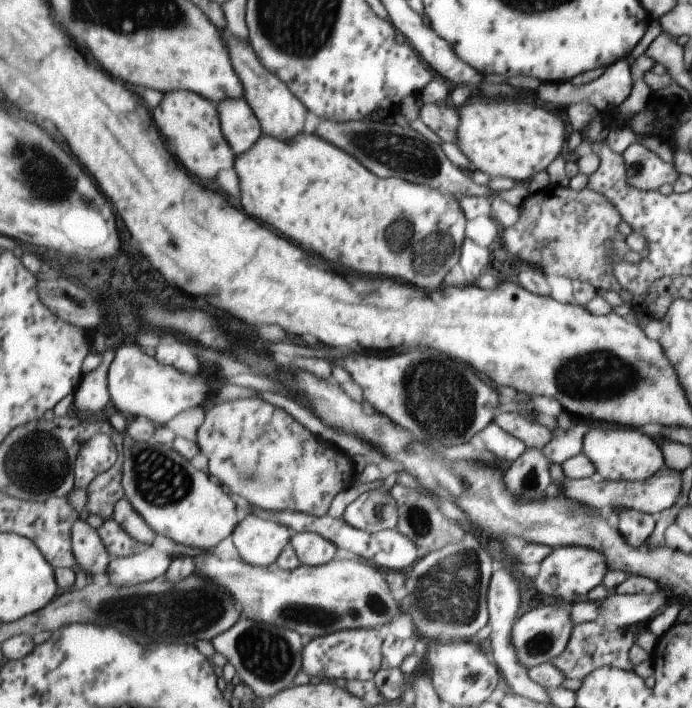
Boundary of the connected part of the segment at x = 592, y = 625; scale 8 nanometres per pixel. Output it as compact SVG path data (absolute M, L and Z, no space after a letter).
M599 621L586 622L586 624L574 625L573 633L560 657L553 658L553 663L566 679L585 680L593 670L601 667L614 666L622 670L632 670L632 662L628 652L634 646L636 638L632 634L632 628L618 628L613 632L606 628Z

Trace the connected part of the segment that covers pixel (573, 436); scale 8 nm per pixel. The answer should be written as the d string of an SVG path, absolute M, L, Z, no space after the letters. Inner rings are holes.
M578 420L570 430L554 429L552 431L552 440L541 448L542 452L554 464L562 464L568 458L582 453L583 438L590 429L592 428Z

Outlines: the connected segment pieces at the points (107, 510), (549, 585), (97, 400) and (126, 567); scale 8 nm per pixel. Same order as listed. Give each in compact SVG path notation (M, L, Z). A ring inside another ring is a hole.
M118 460L112 470L101 474L90 486L88 513L96 514L104 520L114 519L116 504L127 496L124 486L125 460Z
M568 546L568 548L556 548L540 563L538 574L533 579L539 597L544 600L552 597L556 601L565 604L573 604L582 600L584 594L588 594L592 588L596 588L606 574L606 556L592 550L592 548L582 548L582 546Z
M108 349L103 353L103 356L104 364L85 376L80 386L80 392L76 394L74 411L81 415L87 412L102 412L106 406L107 408L108 405L110 406L110 402L113 402L109 387L109 376L111 366L118 356L117 349Z
M150 545L137 555L114 558L108 573L116 586L131 587L164 578L172 561L172 552L162 552Z

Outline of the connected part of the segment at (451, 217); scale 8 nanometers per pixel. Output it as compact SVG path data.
M302 132L290 140L262 134L250 150L238 156L234 168L242 188L240 204L246 214L258 218L264 226L278 230L306 252L322 254L328 262L344 266L350 272L382 276L430 291L447 286L446 278L450 278L450 274L439 269L453 252L454 270L460 266L462 246L466 240L466 213L457 196L442 194L439 189L403 178L382 180L368 172L350 154L328 144L315 133Z

